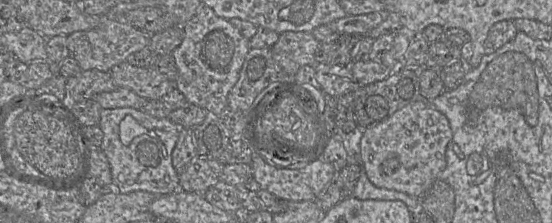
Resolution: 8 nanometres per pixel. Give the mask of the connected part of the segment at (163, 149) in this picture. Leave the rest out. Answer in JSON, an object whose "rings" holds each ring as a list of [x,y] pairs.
{"rings":[[[134,108],[101,109],[99,127],[103,132],[101,150],[111,169],[112,182],[120,193],[146,191],[167,195],[180,188],[179,174],[172,164],[172,152],[180,127],[168,118],[155,118]]]}

